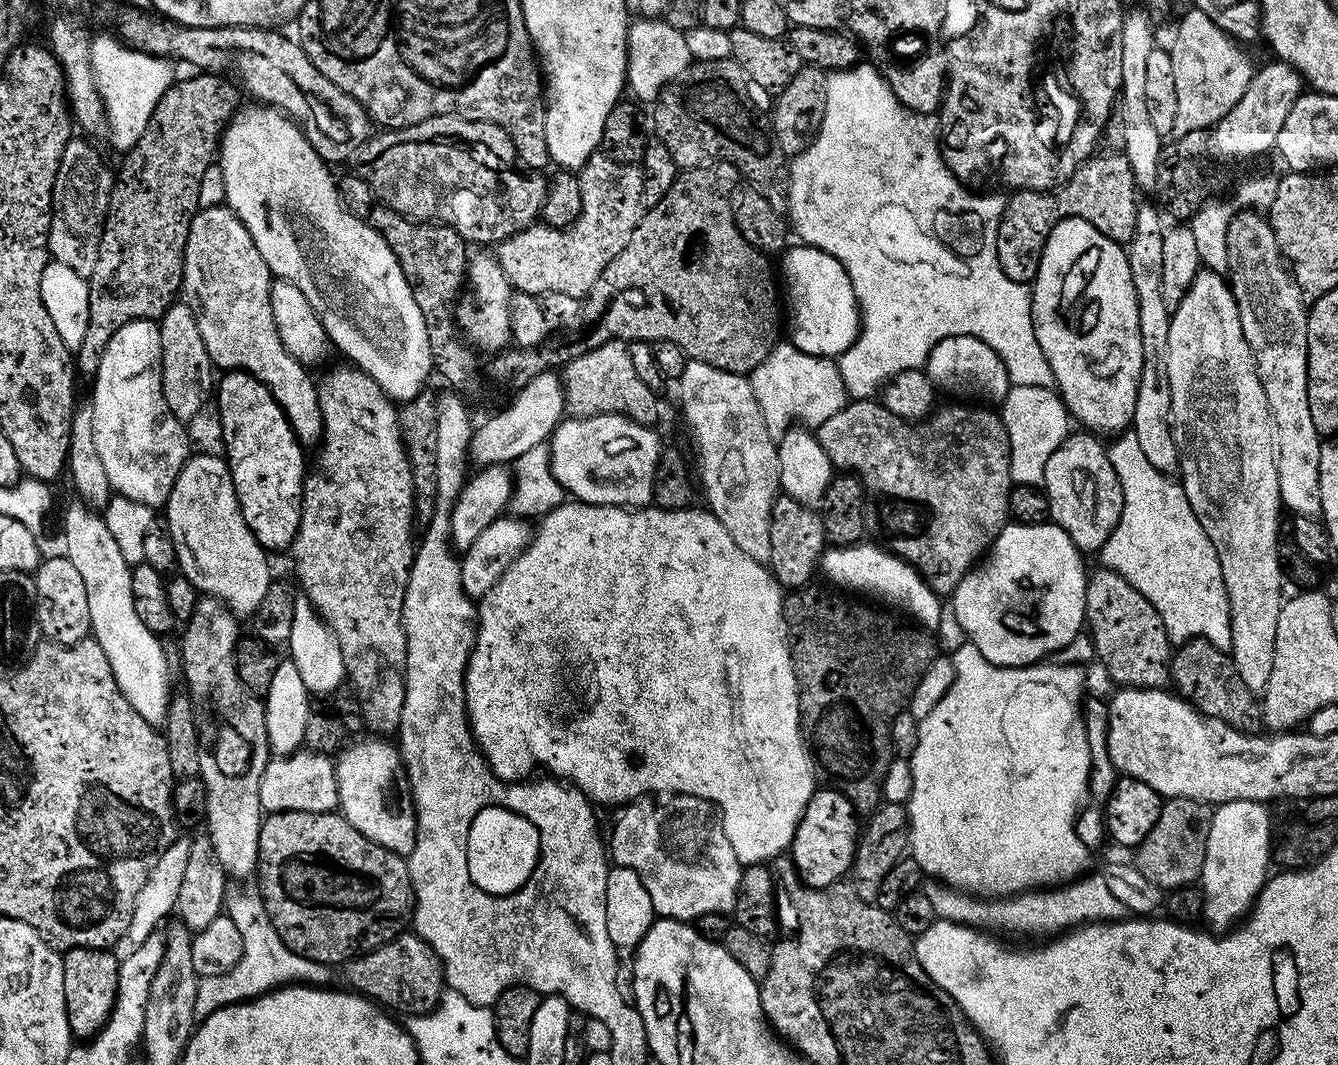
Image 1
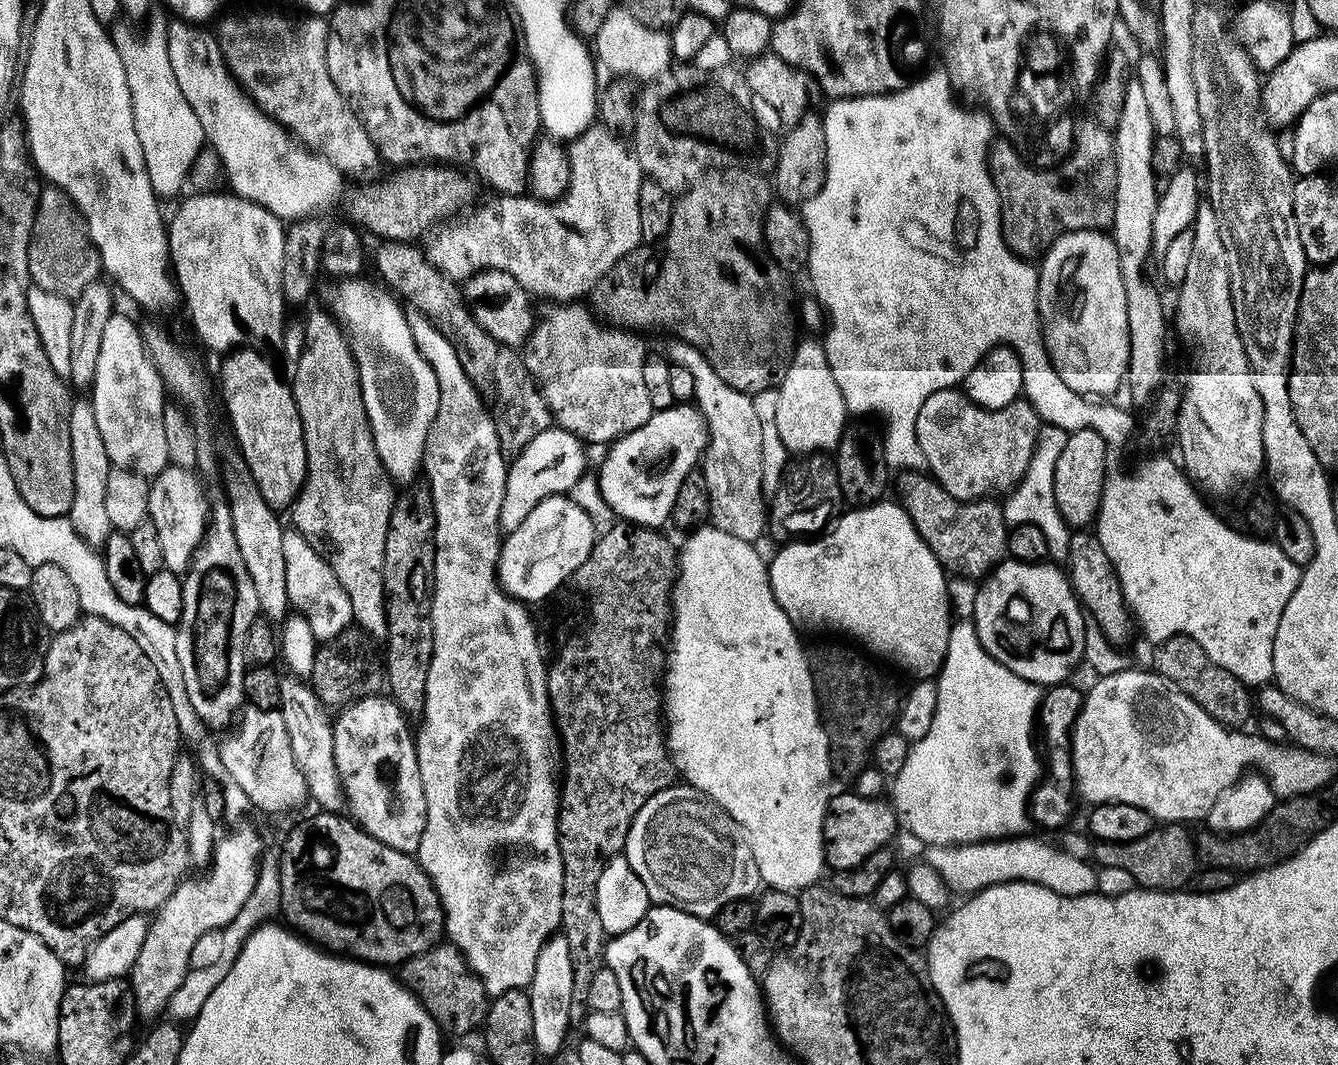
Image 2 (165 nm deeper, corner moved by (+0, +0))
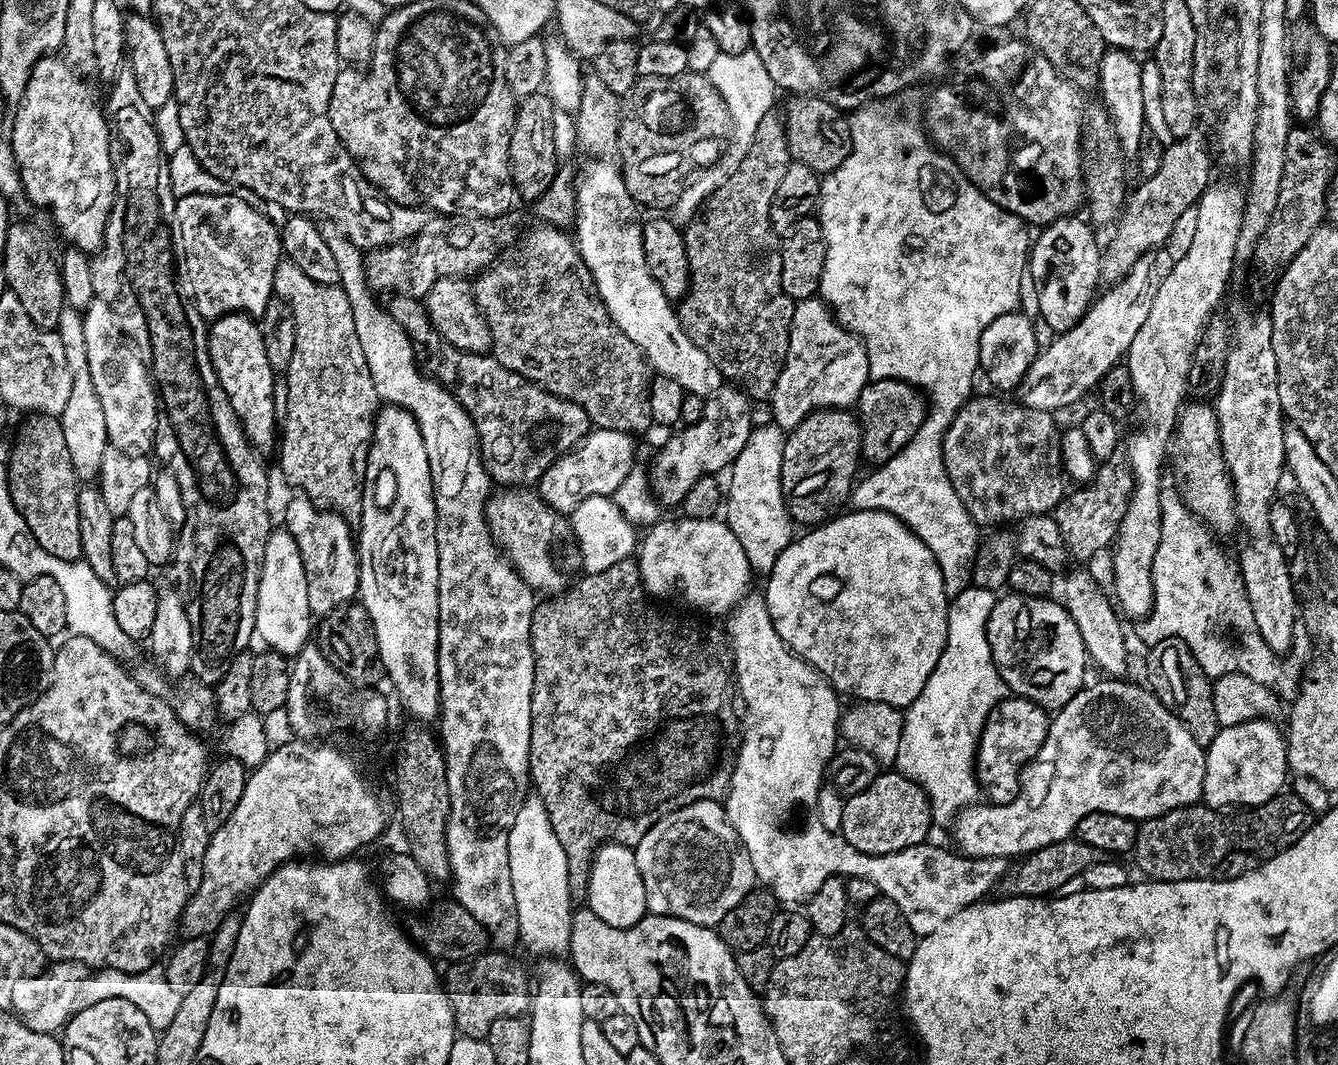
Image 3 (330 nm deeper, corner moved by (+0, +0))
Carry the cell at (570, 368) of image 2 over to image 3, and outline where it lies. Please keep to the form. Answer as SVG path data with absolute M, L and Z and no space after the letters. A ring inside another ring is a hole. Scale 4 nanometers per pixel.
M541 223L539 227L530 229L525 234L524 241L520 244L521 250L528 253L516 252L513 256L501 255L499 259L483 269L475 277L474 283L471 285L472 293L476 297L476 305L480 308L481 314L484 315L486 322L489 324L490 334L492 335L491 354L495 356L498 362L502 362L502 366L506 366L506 370L514 370L528 380L533 380L538 387L545 388L550 394L560 396L564 400L569 400L578 406L582 406L582 410L586 410L589 421L596 428L609 428L610 430L618 430L629 434L644 432L647 428L651 429L653 423L652 415L650 414L650 386L654 375L652 365L644 357L644 351L634 342L630 342L630 338L626 338L626 334L622 334L622 330L610 318L602 298L596 292L596 284L592 280L590 270L586 266L579 248L576 247L573 237L569 233L567 236L564 233L567 231L558 226Z

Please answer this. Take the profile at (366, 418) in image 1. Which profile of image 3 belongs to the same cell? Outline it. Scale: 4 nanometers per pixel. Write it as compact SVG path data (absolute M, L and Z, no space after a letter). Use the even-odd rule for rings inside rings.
M287 258L281 259L276 268L272 291L277 297L286 298L296 323L294 358L286 373L288 401L282 404L282 435L278 440L280 472L296 487L297 493L307 496L319 508L337 512L349 522L359 521L378 397L374 378L370 378L370 366L366 366L366 354L362 354L362 342L358 342L350 298L346 298L344 289L335 284L314 282L314 278L302 274L302 270Z

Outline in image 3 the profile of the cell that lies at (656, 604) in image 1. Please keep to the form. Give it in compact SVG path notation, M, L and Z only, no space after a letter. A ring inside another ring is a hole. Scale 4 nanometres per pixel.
M763 599L741 600L727 620L726 639L733 655L734 688L739 699L741 696L748 707L752 728L745 732L743 729L736 762L732 765L732 781L723 806L728 814L728 821L732 823L734 830L738 830L742 846L746 846L746 854L750 854L757 881L774 893L781 905L796 906L807 902L814 890L818 890L818 886L822 886L822 882L826 882L826 878L831 876L870 878L870 882L878 886L880 895L890 898L890 902L895 902L898 910L906 914L906 922L910 922L910 930L914 930L918 938L938 930L938 926L954 918L958 910L966 910L966 906L978 904L985 899L991 893L988 891L995 889L1010 871L1009 861L1005 857L965 856L955 851L947 852L933 842L915 844L894 854L871 856L854 850L854 846L850 846L850 842L846 842L839 832L828 832L826 826L818 822L812 822L797 832L792 828L784 828L783 820L791 814L792 807L795 804L815 805L821 788L825 787L828 764L838 751L836 740L838 741L842 707L836 701L837 693L828 679L811 668L800 656L795 656L782 642L782 638L778 638L778 630L774 630L774 622L770 622L770 614Z

